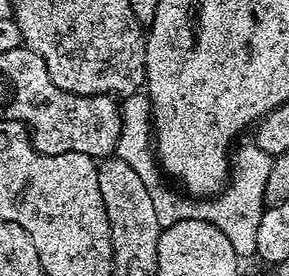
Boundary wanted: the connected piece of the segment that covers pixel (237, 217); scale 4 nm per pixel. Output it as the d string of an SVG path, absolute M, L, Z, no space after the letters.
M252 141L246 143L246 147L238 146L232 156L231 182L220 195L207 201L209 211L193 211L193 219L206 219L221 229L234 245L237 256L253 257L257 253L259 221L267 206L265 201L267 177L271 177L273 159L267 153L263 153L263 149L259 149L256 143Z

